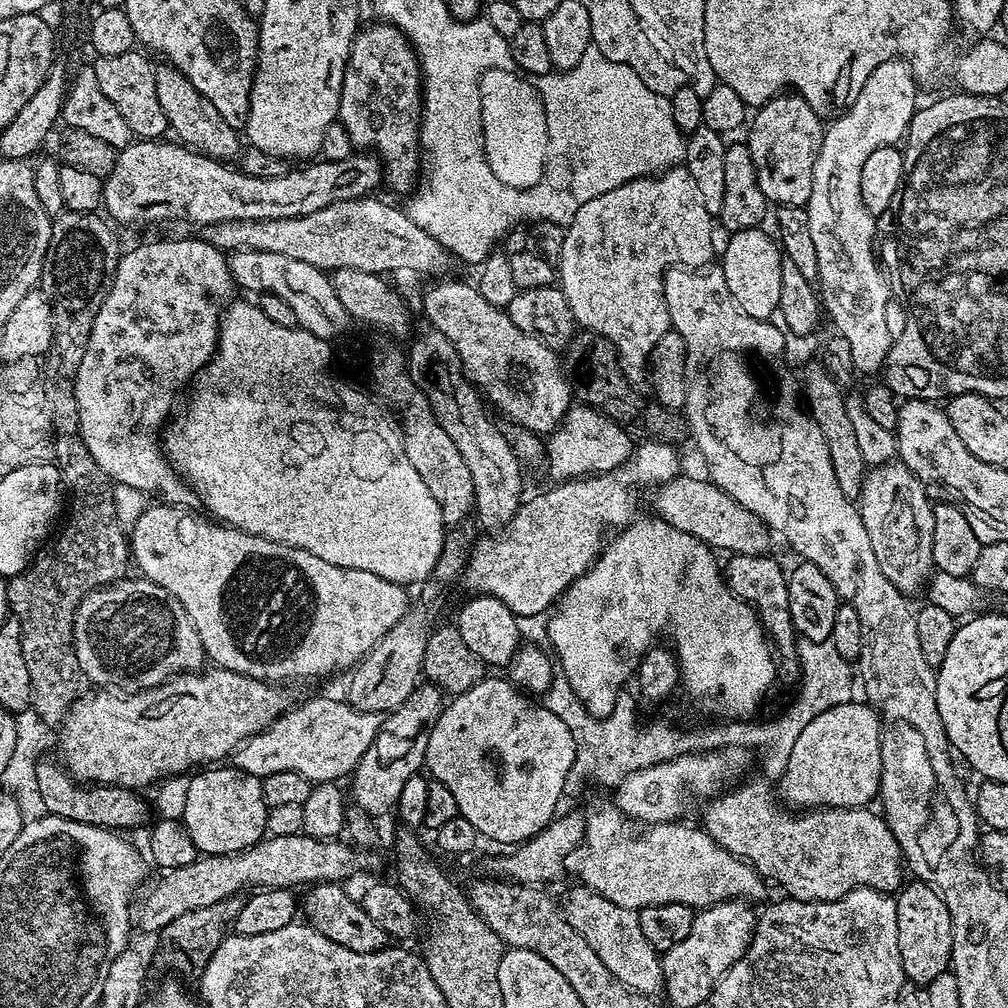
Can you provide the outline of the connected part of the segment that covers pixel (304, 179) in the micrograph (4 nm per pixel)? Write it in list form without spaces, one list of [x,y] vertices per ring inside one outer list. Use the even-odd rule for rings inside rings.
[[[137,139],[135,142],[128,145],[127,148],[119,149],[116,161],[114,162],[114,170],[110,175],[103,177],[104,181],[104,203],[102,205],[103,211],[117,225],[120,224],[160,224],[163,220],[185,220],[188,224],[200,224],[199,226],[215,226],[218,224],[234,224],[237,220],[277,220],[278,218],[298,218],[306,214],[314,214],[314,210],[322,210],[326,206],[330,206],[339,200],[358,200],[361,198],[368,198],[373,195],[372,192],[376,187],[381,187],[382,184],[382,165],[375,155],[372,154],[353,154],[350,158],[346,158],[342,162],[330,162],[326,159],[321,159],[320,164],[312,164],[316,162],[308,162],[297,170],[289,171],[286,176],[275,176],[274,178],[254,178],[250,174],[241,172],[239,167],[229,166],[227,163],[213,160],[210,156],[201,156],[199,152],[179,143],[171,142],[172,144],[160,144],[159,139],[141,140]]]

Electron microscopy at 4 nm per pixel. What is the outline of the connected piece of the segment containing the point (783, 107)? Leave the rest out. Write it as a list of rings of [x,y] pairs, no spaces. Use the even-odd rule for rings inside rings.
[[[792,90],[773,96],[759,105],[755,112],[746,143],[754,158],[762,194],[772,206],[805,207],[812,189],[814,162],[818,162],[818,154],[822,150],[825,121],[804,101],[803,96]]]

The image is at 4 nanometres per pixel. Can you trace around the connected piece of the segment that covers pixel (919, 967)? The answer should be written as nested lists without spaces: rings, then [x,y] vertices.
[[[913,879],[912,884],[905,883],[896,896],[896,909],[898,910],[898,954],[902,962],[905,977],[913,985],[928,984],[938,978],[943,972],[949,971],[952,963],[952,923],[950,910],[946,910],[946,902],[928,884]]]

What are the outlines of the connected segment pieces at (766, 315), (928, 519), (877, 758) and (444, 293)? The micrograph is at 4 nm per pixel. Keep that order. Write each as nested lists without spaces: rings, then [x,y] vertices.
[[[759,227],[731,233],[724,248],[722,267],[726,286],[730,286],[730,294],[734,294],[734,302],[738,302],[740,309],[750,314],[750,318],[771,321],[780,307],[782,262],[785,257],[779,243],[773,237],[771,240],[764,231],[763,227]]]
[[[889,462],[869,467],[864,473],[858,507],[862,526],[870,534],[874,558],[882,566],[882,574],[894,582],[899,592],[913,594],[925,587],[933,571],[934,507],[922,482],[899,462]]]
[[[849,702],[847,704],[836,705],[825,713],[819,714],[802,734],[795,739],[794,748],[790,753],[788,763],[786,763],[785,772],[778,781],[778,796],[785,805],[793,804],[796,810],[815,810],[817,808],[863,808],[871,805],[877,799],[880,791],[880,771],[882,770],[882,758],[880,754],[880,713],[867,702]]]
[[[444,280],[425,290],[424,312],[432,323],[429,325],[450,338],[450,346],[458,350],[464,371],[482,393],[483,399],[489,405],[492,403],[502,415],[508,416],[504,418],[537,434],[551,434],[564,421],[564,415],[570,407],[570,385],[558,363],[557,353],[544,345],[537,336],[518,330],[518,326],[510,322],[505,309],[490,306],[490,302],[482,298],[479,287],[472,285],[471,288],[460,280]]]

